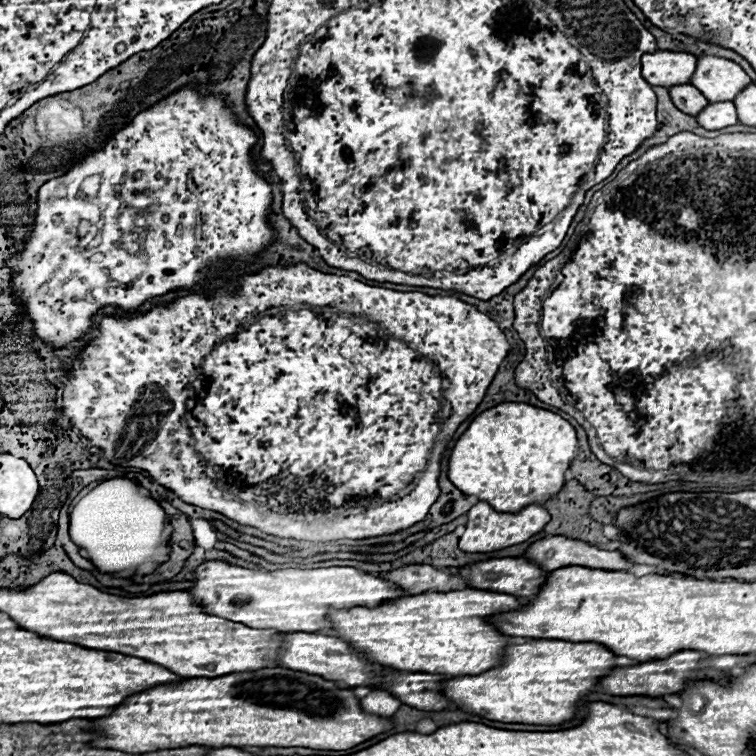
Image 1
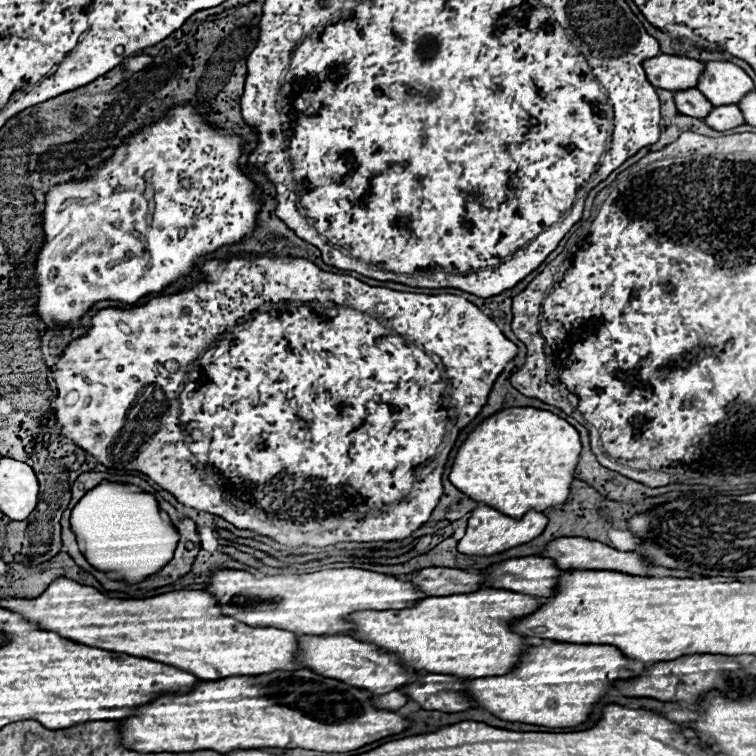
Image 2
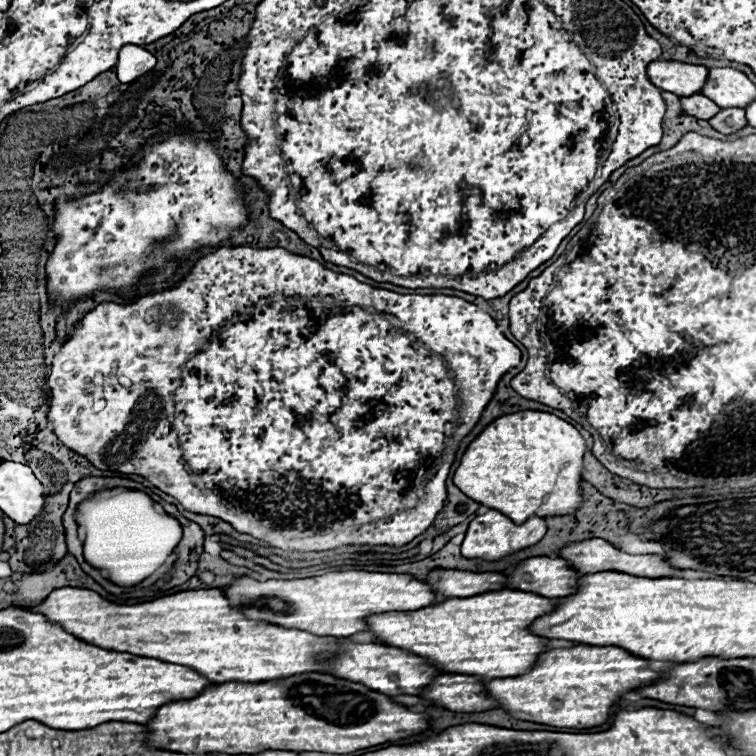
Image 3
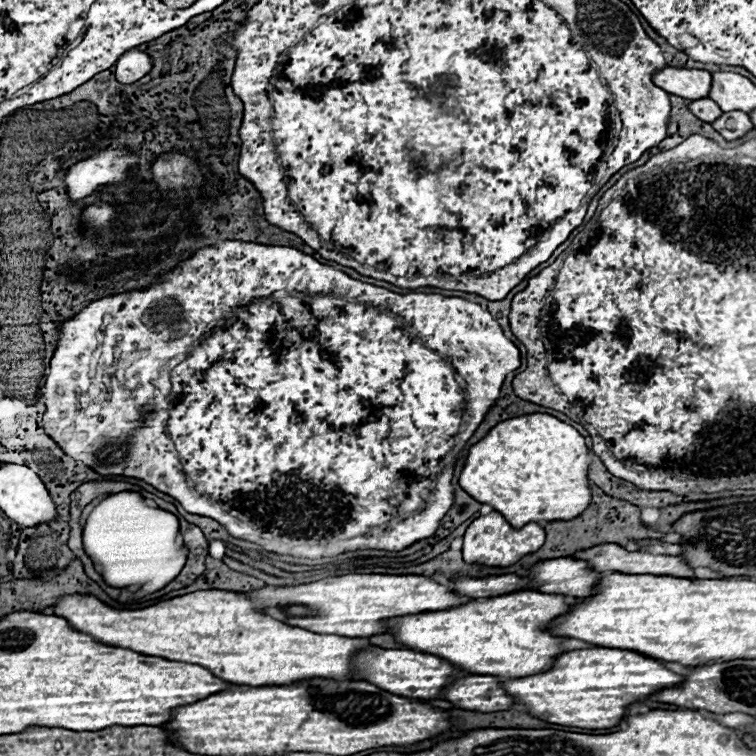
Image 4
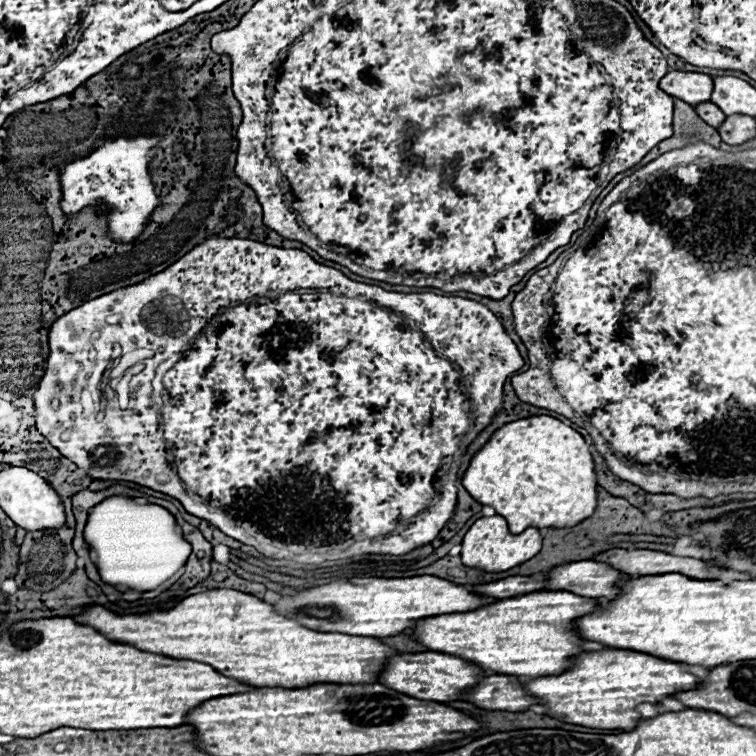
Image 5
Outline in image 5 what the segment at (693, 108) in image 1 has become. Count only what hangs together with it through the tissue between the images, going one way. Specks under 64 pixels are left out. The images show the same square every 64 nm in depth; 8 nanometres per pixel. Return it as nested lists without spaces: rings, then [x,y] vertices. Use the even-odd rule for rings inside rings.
[[[700,102],[700,104],[696,104],[694,106],[694,110],[696,110],[696,114],[704,120],[704,122],[708,122],[708,124],[712,124],[714,128],[720,124],[720,120],[724,120],[724,112],[720,112],[720,108],[716,108],[716,104],[712,104],[712,102]]]

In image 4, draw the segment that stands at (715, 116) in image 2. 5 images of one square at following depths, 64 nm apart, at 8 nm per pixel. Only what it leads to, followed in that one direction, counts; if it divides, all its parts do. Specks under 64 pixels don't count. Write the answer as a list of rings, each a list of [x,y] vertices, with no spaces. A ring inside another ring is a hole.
[[[732,110],[732,112],[724,112],[720,118],[716,118],[712,122],[712,126],[726,138],[726,140],[736,140],[740,136],[744,136],[748,130],[752,130],[752,122],[750,116],[740,112],[740,110]]]

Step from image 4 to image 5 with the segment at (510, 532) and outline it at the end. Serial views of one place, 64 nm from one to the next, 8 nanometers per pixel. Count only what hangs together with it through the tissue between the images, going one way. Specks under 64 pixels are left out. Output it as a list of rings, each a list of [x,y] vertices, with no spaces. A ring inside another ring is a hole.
[[[494,514],[494,516],[484,516],[478,518],[470,530],[466,532],[464,540],[462,540],[462,562],[470,568],[480,568],[486,572],[504,572],[510,570],[518,564],[522,564],[524,560],[530,560],[532,556],[536,556],[542,548],[542,534],[538,528],[526,528],[522,534],[510,534],[508,532],[508,524],[502,516]]]

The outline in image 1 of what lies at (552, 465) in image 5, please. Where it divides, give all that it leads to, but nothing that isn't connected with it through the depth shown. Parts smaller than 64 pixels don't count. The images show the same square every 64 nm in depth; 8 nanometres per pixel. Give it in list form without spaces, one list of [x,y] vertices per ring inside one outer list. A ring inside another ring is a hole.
[[[502,402],[480,412],[470,422],[468,430],[456,440],[448,458],[448,478],[458,490],[468,496],[476,496],[482,502],[488,502],[498,512],[518,512],[532,502],[544,504],[548,496],[556,494],[564,486],[564,474],[570,468],[574,452],[576,430],[564,418],[530,404]]]

